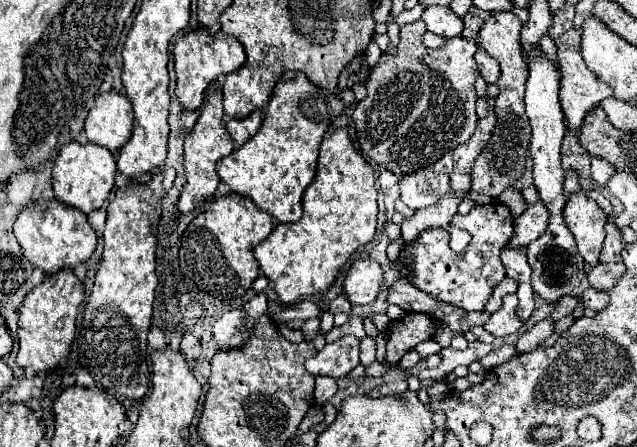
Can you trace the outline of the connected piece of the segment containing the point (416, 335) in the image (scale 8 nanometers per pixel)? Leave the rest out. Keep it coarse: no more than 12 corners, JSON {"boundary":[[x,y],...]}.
{"boundary":[[406,314],[389,326],[387,362],[397,364],[435,333],[431,314]]}

